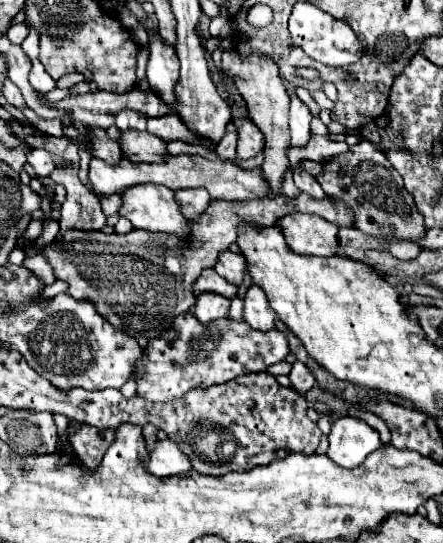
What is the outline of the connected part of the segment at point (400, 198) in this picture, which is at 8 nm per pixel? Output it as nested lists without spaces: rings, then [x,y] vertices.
[[[363,141],[361,165],[351,165],[341,157],[333,157],[329,163],[323,165],[323,169],[323,175],[317,177],[323,191],[337,199],[345,199],[345,203],[355,209],[359,231],[369,235],[393,235],[403,241],[419,241],[425,235],[427,227],[413,203],[413,197],[403,185],[403,177],[391,167],[389,159],[369,141]]]

